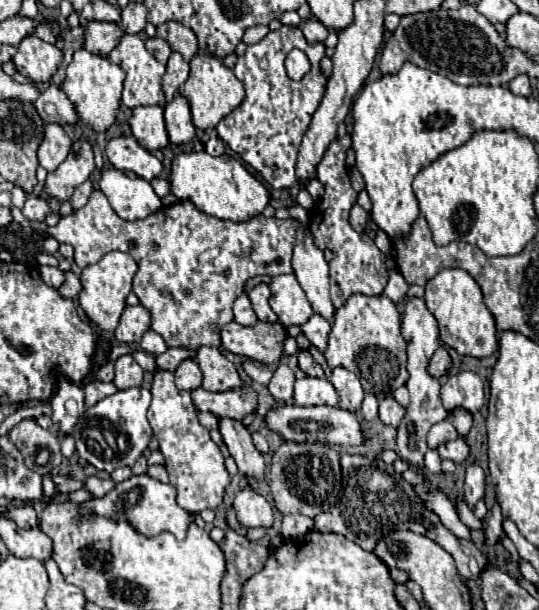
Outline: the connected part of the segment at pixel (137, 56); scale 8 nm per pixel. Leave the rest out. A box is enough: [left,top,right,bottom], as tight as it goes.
[108,33,166,109]

